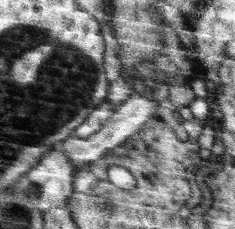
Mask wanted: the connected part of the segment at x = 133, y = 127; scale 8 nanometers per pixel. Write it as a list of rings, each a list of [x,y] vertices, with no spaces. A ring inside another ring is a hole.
[[[144,92],[135,93],[117,107],[115,115],[111,118],[111,122],[107,123],[107,126],[103,127],[97,134],[90,137],[79,137],[74,134],[70,139],[63,141],[60,144],[60,148],[65,150],[65,154],[75,162],[76,168],[81,170],[81,168],[87,164],[104,160],[105,156],[107,156],[113,148],[126,144],[128,138],[131,138],[143,130],[146,122],[151,121],[153,118],[158,118],[157,112],[159,112],[159,102],[149,99],[149,95],[145,97]]]

